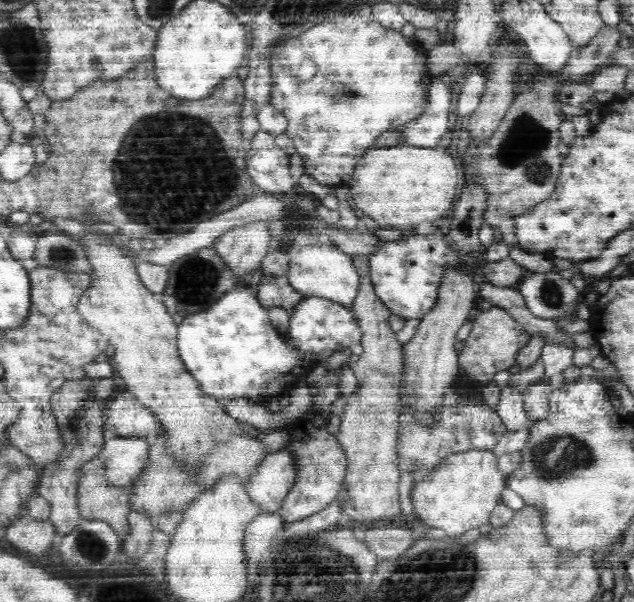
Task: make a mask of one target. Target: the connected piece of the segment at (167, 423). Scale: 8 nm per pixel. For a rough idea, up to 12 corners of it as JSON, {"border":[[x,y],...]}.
{"border":[[83,238],[77,311],[199,470],[246,485],[269,454],[186,369],[133,255]]}

